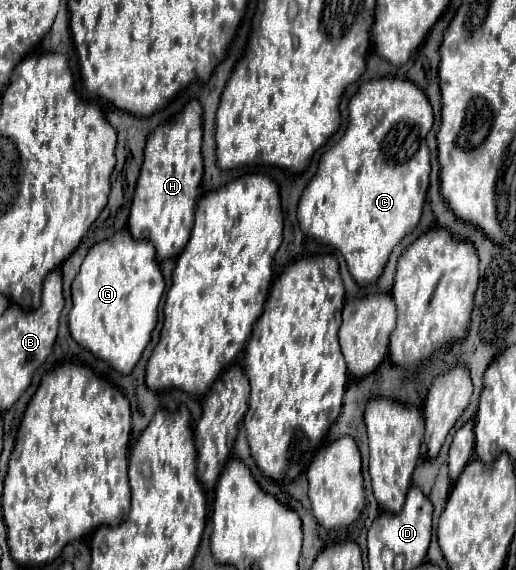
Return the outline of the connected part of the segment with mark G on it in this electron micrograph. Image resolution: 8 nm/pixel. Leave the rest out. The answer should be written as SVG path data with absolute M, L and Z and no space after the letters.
M122 229L88 251L72 283L70 333L78 345L126 375L150 343L162 293L164 279L152 243L136 241Z

